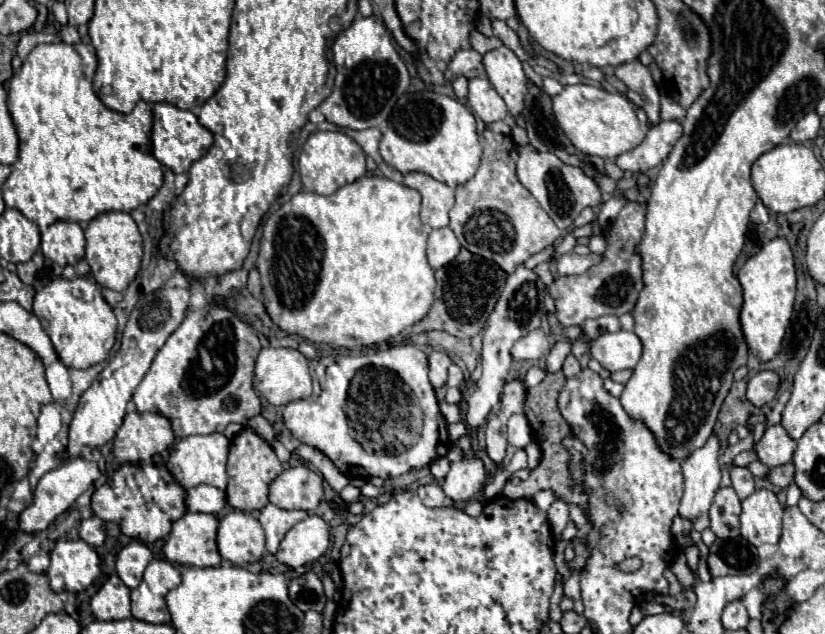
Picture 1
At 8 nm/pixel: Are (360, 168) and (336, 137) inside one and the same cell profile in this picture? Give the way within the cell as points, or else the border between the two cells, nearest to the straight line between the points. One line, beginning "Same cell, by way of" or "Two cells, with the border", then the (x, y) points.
Same cell, by way of (333, 163)

